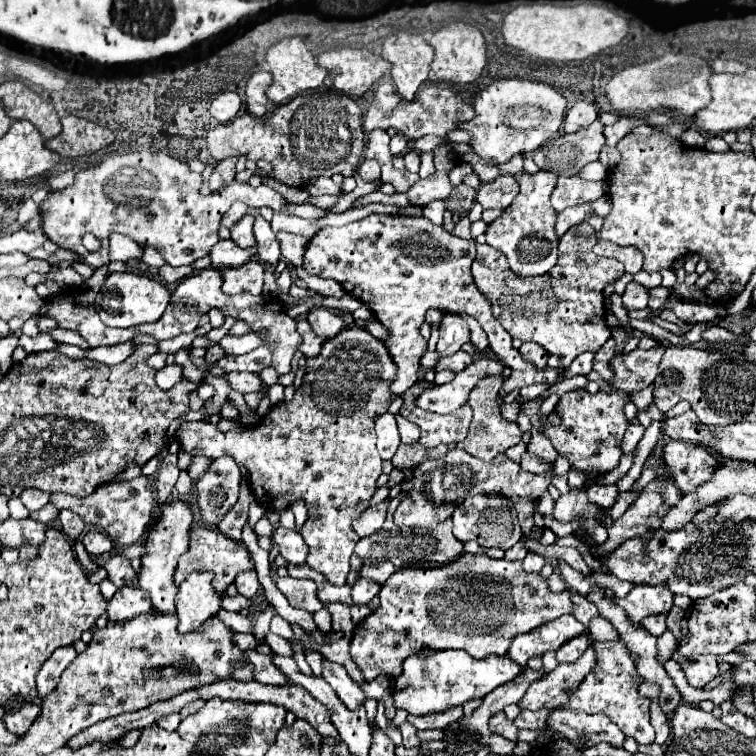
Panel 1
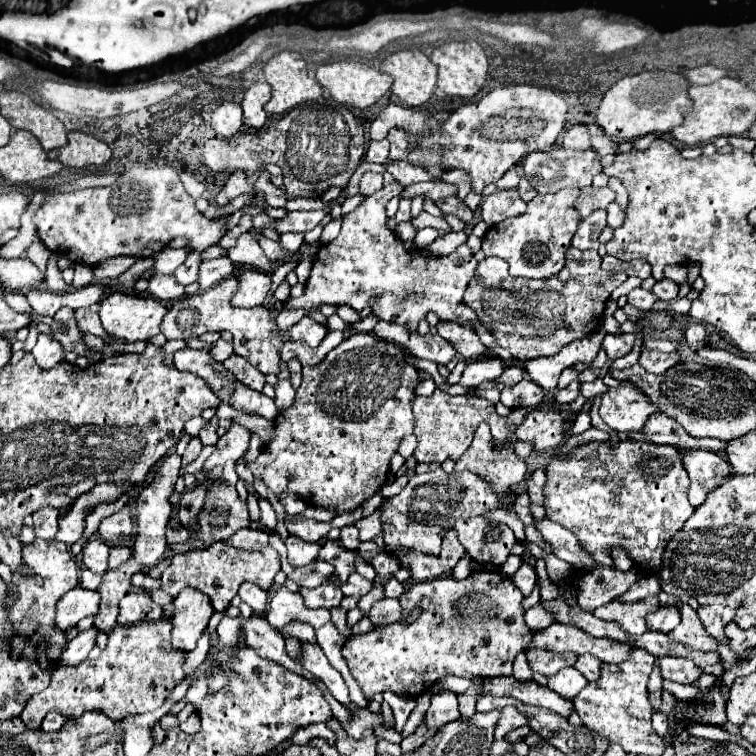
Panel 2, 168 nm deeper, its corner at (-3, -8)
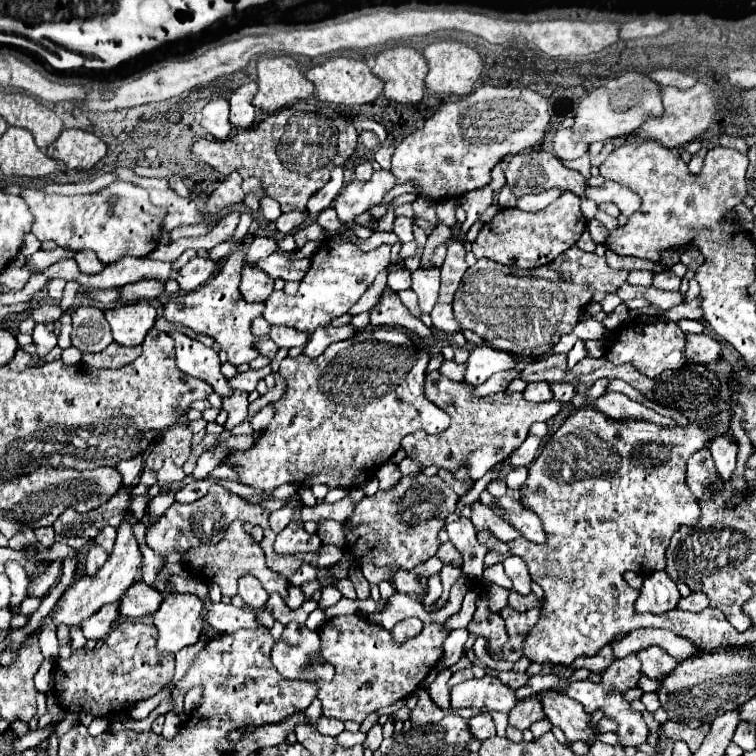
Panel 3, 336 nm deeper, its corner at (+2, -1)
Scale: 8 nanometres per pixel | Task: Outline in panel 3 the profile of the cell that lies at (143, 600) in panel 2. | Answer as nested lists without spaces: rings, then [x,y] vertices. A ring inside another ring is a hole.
[[[138,581],[120,599],[120,615],[130,619],[142,619],[146,615],[152,615],[160,607],[160,603],[162,603],[162,593]]]

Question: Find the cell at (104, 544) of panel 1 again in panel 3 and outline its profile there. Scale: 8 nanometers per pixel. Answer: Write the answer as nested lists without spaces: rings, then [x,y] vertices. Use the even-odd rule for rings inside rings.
[[[90,541],[90,547],[86,551],[86,561],[84,561],[84,567],[86,567],[86,573],[92,575],[96,573],[96,569],[100,569],[100,565],[104,565],[104,561],[108,559],[108,553],[96,545],[94,541]]]

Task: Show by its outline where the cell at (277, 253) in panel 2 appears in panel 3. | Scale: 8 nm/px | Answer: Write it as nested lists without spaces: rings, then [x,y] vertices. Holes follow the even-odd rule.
[[[258,235],[258,237],[254,237],[252,241],[250,241],[250,249],[248,249],[248,255],[246,255],[246,265],[256,265],[256,261],[260,259],[260,257],[268,257],[270,253],[274,253],[274,251],[278,251],[278,245],[276,245],[276,241],[272,239],[272,237],[262,237],[262,235]]]

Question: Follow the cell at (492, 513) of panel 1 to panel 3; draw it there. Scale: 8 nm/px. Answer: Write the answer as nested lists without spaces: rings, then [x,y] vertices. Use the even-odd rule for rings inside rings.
[[[460,517],[454,523],[448,523],[446,531],[450,535],[450,541],[462,553],[462,559],[464,559],[462,569],[464,569],[464,573],[468,577],[482,577],[484,557],[486,557],[486,553],[490,549],[488,549],[488,545],[478,541],[474,523],[470,519],[466,519],[466,517]]]

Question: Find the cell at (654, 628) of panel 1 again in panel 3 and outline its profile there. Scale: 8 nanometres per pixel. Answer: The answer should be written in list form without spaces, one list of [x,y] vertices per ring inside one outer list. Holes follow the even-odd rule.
[[[654,571],[644,577],[642,593],[636,601],[636,611],[662,615],[676,609],[678,601],[680,601],[680,593],[676,583],[664,571]]]

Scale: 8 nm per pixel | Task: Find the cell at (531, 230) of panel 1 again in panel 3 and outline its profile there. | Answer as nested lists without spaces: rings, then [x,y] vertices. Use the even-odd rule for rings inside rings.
[[[562,191],[562,195],[550,203],[546,209],[528,213],[522,209],[500,209],[492,221],[488,221],[476,241],[472,243],[474,255],[488,257],[508,267],[534,269],[554,261],[566,249],[570,249],[586,227],[586,219],[580,211],[580,197],[572,191]]]

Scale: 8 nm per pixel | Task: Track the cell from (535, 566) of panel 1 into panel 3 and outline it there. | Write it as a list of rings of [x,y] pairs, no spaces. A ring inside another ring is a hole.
[[[508,555],[504,561],[504,571],[506,575],[512,579],[512,589],[520,595],[528,595],[530,593],[530,575],[528,575],[528,569],[524,565],[524,561],[520,561],[520,557],[516,555]]]

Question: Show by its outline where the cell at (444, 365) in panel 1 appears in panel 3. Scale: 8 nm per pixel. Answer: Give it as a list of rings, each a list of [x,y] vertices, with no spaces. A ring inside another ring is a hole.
[[[482,345],[482,347],[474,347],[470,351],[470,357],[466,361],[466,373],[464,373],[464,381],[470,385],[480,385],[484,383],[488,377],[492,377],[498,371],[510,371],[516,367],[516,359],[500,349]]]

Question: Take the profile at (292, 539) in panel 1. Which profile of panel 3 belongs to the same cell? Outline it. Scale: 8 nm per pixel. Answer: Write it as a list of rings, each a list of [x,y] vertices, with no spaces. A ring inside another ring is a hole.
[[[296,513],[294,519],[288,523],[284,531],[276,535],[274,551],[280,555],[296,555],[296,553],[316,553],[320,547],[320,537],[318,533],[310,535],[302,527],[304,523],[300,521],[300,515]]]

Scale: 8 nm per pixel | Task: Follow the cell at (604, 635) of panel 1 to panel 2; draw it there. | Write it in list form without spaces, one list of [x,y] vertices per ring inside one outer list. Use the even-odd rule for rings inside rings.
[[[635,566],[629,572],[621,572],[617,568],[583,570],[577,582],[577,602],[583,610],[593,612],[597,606],[623,596],[639,578],[641,572]]]

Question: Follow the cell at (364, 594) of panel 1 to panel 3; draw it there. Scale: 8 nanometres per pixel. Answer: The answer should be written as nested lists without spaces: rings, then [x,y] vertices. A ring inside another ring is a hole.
[[[400,571],[400,573],[396,573],[392,583],[394,583],[396,591],[406,593],[410,597],[422,597],[426,593],[426,589],[418,583],[416,573],[412,573],[412,571]]]

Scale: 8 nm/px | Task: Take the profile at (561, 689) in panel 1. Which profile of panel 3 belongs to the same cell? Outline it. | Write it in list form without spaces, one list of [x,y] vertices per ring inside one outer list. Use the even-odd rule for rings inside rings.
[[[478,713],[476,717],[470,719],[468,725],[472,725],[472,735],[480,741],[486,741],[488,737],[496,735],[496,731],[494,731],[496,725],[494,725],[494,719],[490,713]]]

